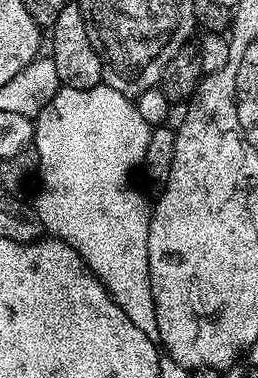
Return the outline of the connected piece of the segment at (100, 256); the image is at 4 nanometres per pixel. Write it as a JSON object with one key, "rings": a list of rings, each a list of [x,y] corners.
{"rings":[[[103,82],[91,90],[60,87],[35,119],[36,175],[39,180],[41,176],[41,189],[37,192],[32,211],[50,237],[67,242],[67,246],[77,252],[78,258],[105,283],[109,297],[117,303],[119,310],[123,310],[123,314],[127,314],[127,318],[131,318],[147,338],[157,342],[161,335],[155,318],[147,254],[151,208],[148,203],[129,204],[129,200],[137,196],[136,190],[129,185],[129,171],[140,165],[150,131],[151,126],[139,114],[136,103]]]}

